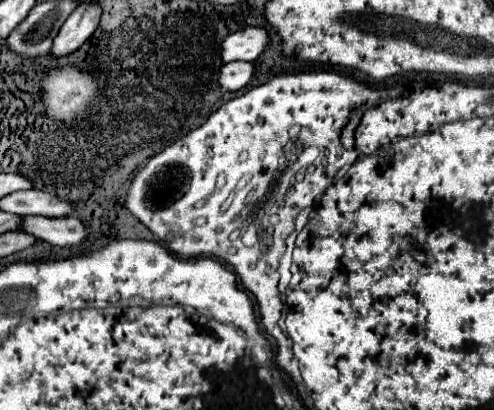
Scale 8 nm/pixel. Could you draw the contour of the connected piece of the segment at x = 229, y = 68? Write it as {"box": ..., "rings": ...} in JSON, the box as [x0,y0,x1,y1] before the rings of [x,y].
{"box":[218,61,254,91],"rings":[[[234,61],[234,63],[222,65],[218,83],[226,91],[240,91],[250,83],[252,77],[254,77],[254,63]]]}

